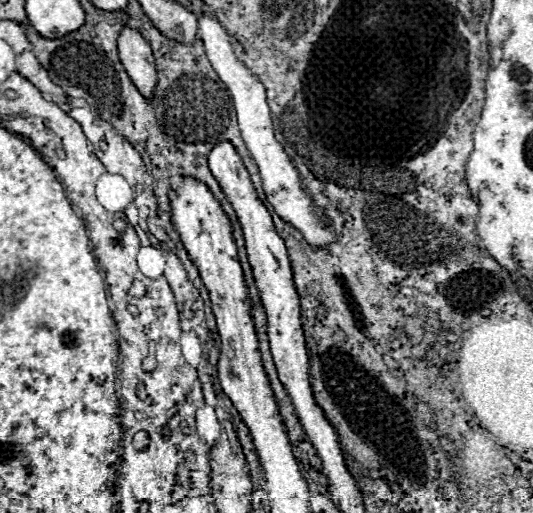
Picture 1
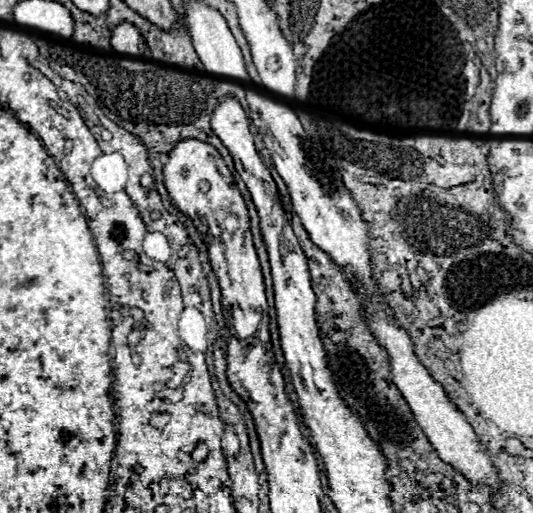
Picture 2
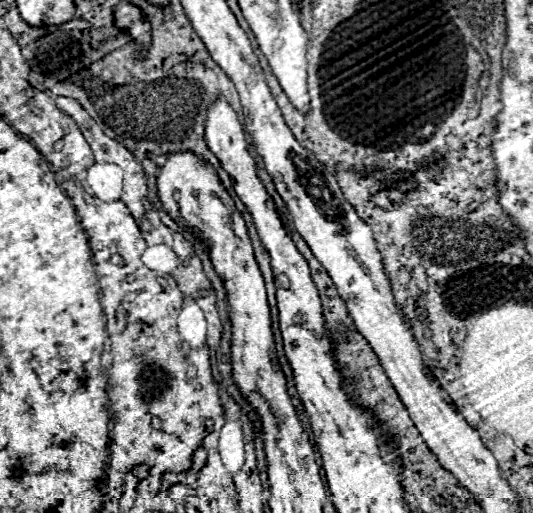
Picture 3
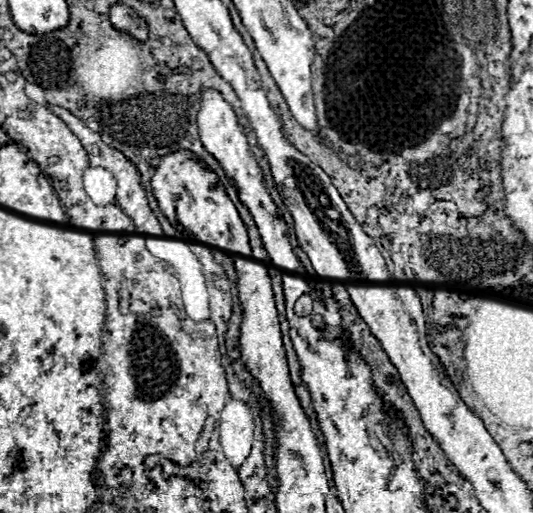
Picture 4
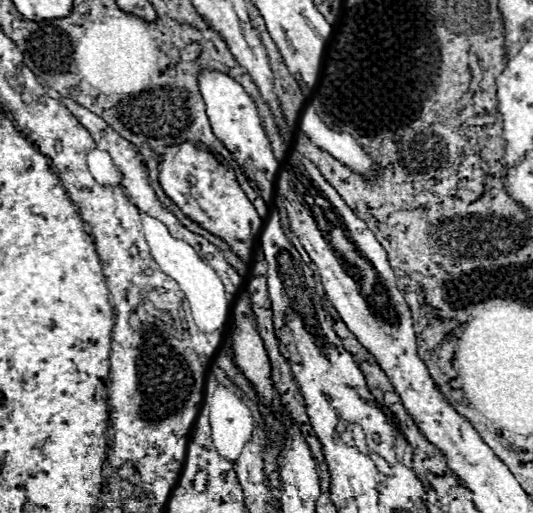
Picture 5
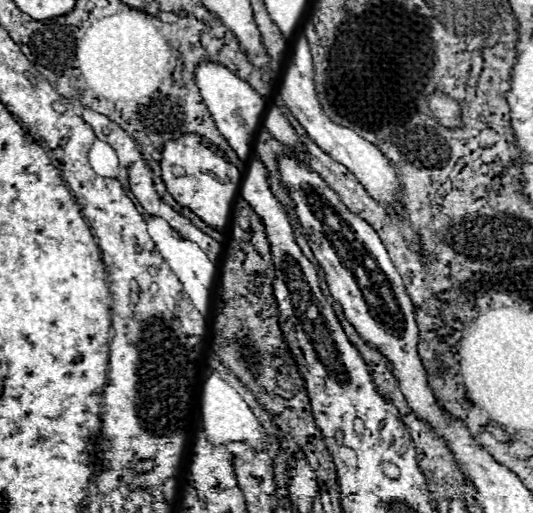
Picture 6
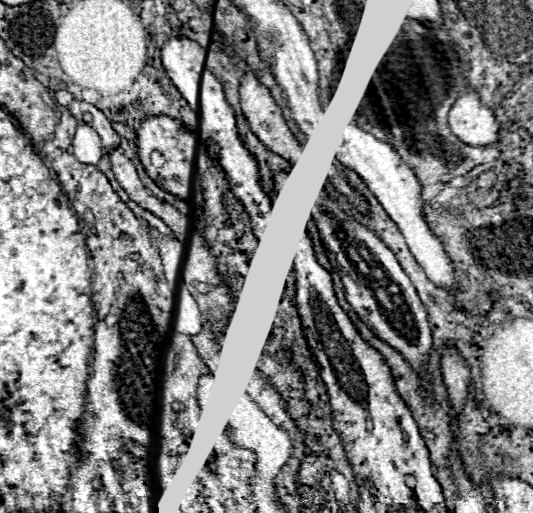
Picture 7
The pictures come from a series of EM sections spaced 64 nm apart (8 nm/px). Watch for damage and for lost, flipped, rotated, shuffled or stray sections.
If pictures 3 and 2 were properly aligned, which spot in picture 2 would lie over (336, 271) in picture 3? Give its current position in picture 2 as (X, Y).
(338, 260)

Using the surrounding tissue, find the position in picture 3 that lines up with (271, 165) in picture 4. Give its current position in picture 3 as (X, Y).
(272, 159)

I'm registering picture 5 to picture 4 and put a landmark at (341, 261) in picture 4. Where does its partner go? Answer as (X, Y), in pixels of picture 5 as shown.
(330, 243)

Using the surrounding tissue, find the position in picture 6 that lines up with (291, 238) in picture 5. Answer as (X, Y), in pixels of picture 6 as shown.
(293, 239)

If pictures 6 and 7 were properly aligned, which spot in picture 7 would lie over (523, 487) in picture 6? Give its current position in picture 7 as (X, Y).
(532, 492)

